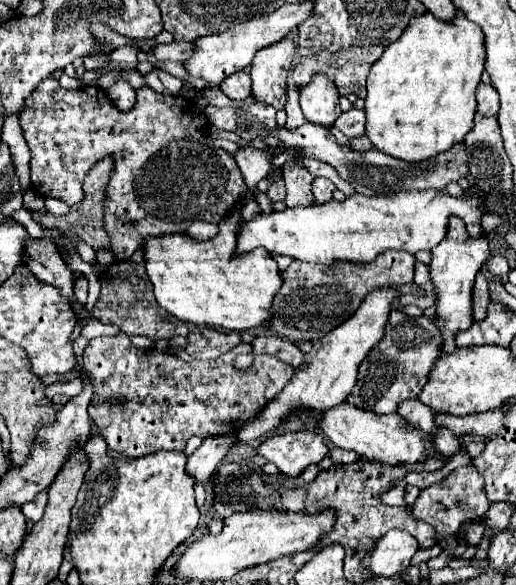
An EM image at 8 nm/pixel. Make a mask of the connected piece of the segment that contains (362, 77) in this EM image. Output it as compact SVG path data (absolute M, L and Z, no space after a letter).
M362 46L362 48L348 48L348 50L340 50L340 54L310 54L308 58L302 58L296 68L292 70L292 78L296 82L296 86L306 86L312 76L316 74L324 74L326 78L330 78L340 96L348 96L348 94L356 94L358 98L366 98L366 76L370 72L370 66L382 56L384 46Z

